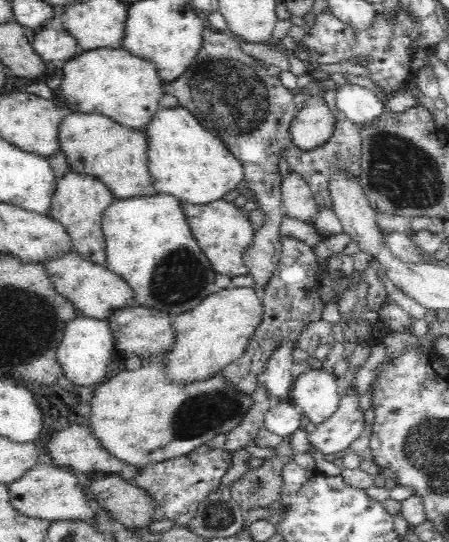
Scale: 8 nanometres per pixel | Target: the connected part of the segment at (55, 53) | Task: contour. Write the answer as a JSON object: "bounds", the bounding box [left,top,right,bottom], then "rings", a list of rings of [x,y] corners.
{"bounds":[31,26,80,62],"rings":[[[49,26],[31,35],[31,46],[45,62],[65,62],[80,52],[69,31],[54,30]]]}

